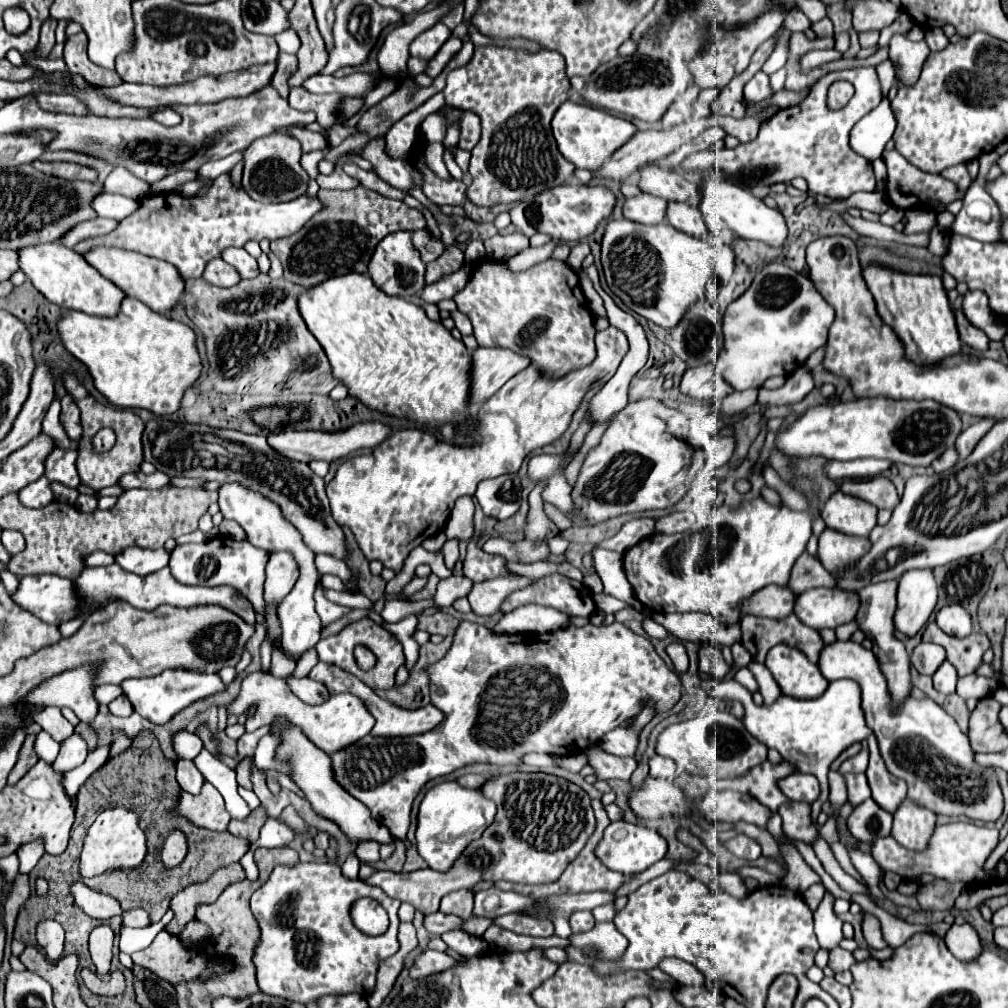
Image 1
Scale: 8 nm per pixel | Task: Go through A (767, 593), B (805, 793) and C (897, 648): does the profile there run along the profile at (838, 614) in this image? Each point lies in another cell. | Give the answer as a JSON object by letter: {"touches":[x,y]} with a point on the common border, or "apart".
{"A":{"touches":[794,604]},"B":"apart","C":{"touches":[858,604]}}

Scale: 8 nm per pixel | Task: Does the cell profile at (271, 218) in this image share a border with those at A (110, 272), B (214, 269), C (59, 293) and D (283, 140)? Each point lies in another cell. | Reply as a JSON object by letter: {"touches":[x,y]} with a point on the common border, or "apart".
{"A":{"touches":[140,253]},"B":{"touches":[206,264]},"C":{"touches":[77,253]},"D":{"touches":[267,202]}}

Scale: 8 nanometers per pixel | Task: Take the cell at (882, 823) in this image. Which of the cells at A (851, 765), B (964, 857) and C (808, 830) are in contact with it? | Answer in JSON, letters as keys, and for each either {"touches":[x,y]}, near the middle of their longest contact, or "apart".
{"A":"apart","B":{"touches":[879,838]},"C":"apart"}

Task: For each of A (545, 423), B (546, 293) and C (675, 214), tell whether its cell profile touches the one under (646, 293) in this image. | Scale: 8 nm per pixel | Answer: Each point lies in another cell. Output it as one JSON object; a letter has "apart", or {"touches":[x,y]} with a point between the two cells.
{"A":"apart","B":"apart","C":{"touches":[680,230]}}

